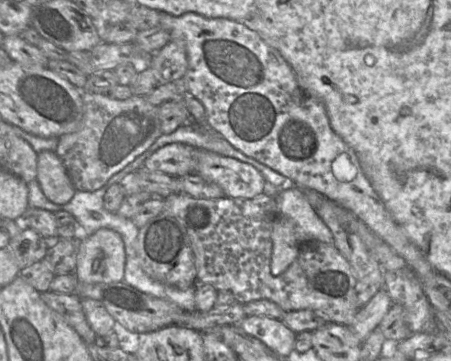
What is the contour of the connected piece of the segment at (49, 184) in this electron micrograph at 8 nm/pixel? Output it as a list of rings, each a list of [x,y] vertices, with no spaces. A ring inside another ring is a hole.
[[[56,152],[37,153],[37,181],[44,195],[55,204],[68,203],[76,189]]]

